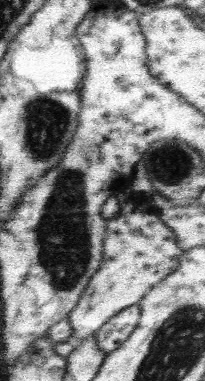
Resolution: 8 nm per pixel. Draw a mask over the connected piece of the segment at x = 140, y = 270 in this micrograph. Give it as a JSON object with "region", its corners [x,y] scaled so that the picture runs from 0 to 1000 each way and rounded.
{"region":[[[688,507],[659,509],[600,541],[580,543],[561,567],[517,575],[517,617],[502,638],[502,667],[478,711],[439,730],[420,759],[395,769],[380,795],[327,827],[337,850],[351,856],[351,890],[376,900],[429,890],[566,822],[678,795],[683,785],[717,772],[800,727],[829,722],[873,696],[878,677],[898,669],[878,654],[849,609],[810,596],[810,588],[766,564],[732,564],[702,546],[702,522]]]}

